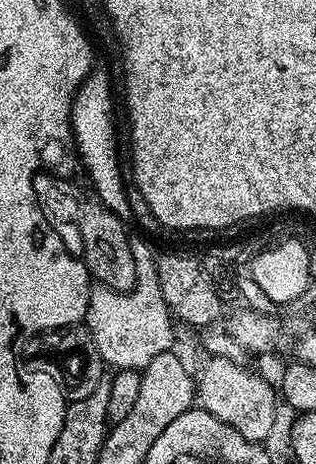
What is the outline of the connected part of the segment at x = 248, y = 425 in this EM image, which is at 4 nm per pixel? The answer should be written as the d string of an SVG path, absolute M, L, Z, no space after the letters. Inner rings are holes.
M210 356L207 364L203 366L202 373L196 376L196 400L197 403L208 414L212 414L212 418L220 418L220 422L224 422L228 426L232 426L232 430L236 430L244 438L255 442L266 442L270 436L270 431L274 428L274 396L276 400L276 392L270 389L270 384L266 380L261 380L254 372L249 372L246 366L232 362L228 358L220 358L219 356Z

